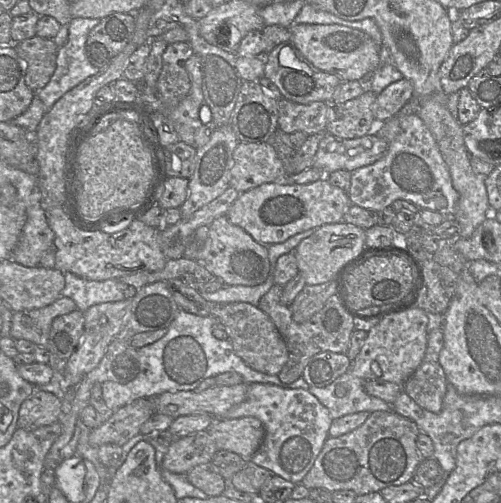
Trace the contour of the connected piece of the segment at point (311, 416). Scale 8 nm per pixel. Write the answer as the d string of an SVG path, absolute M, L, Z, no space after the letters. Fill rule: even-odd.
M268 383L249 384L245 400L222 416L242 417L255 417L265 428L264 440L250 460L293 483L301 483L312 468L332 423L329 410L307 389L286 389Z

